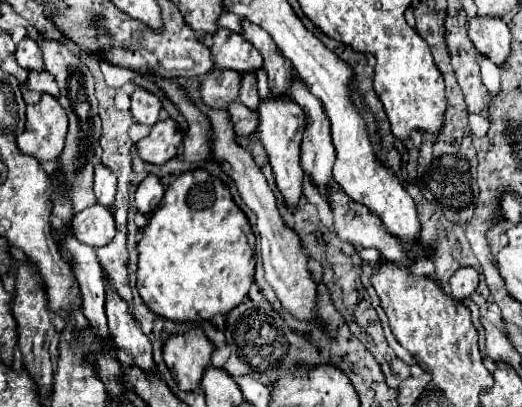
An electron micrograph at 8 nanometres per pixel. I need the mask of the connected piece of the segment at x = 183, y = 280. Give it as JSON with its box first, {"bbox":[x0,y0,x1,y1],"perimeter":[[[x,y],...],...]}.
{"bbox":[136,169,254,321],"perimeter":[[[192,169],[182,173],[164,193],[160,179],[156,175],[148,175],[136,189],[136,207],[144,215],[154,213],[142,229],[144,237],[138,243],[136,287],[144,303],[156,315],[172,321],[210,321],[216,313],[228,313],[244,301],[250,285],[254,283],[254,249],[244,233],[248,219],[234,203],[230,189],[218,177],[204,169]]]}

